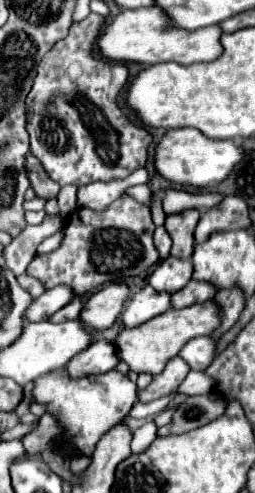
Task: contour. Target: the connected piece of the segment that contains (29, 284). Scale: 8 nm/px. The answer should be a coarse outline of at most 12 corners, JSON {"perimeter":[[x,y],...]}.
{"perimeter":[[27,274],[17,280],[33,298],[45,292],[45,286]]}

